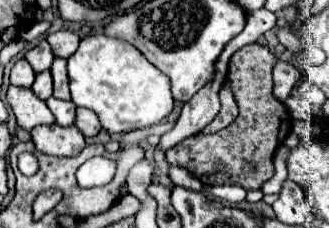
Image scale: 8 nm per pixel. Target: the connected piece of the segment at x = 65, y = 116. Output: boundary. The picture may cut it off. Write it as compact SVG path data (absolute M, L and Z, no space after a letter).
M51 96L51 98L47 98L47 106L53 112L59 126L71 126L75 122L75 104L73 102L57 100Z

